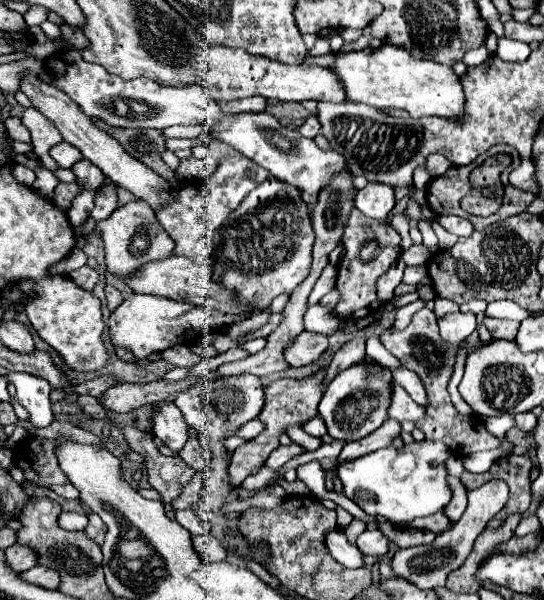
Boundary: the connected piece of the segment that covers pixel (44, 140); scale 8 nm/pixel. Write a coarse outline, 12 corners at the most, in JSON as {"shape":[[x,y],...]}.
{"shape":[[34,107],[22,113],[34,153],[55,171],[48,155],[60,143],[60,131]]}

